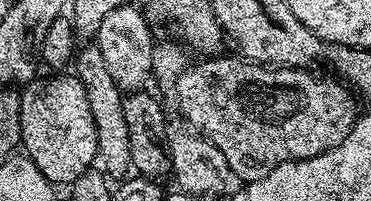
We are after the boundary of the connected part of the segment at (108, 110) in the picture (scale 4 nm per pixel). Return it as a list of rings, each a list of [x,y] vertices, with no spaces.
[[[84,44],[74,55],[75,77],[86,91],[90,112],[93,113],[95,131],[98,132],[97,161],[101,169],[115,180],[123,179],[131,169],[130,138],[127,135],[127,125],[124,108],[124,94],[120,86],[106,68],[106,60],[102,57],[100,47],[95,44]]]

